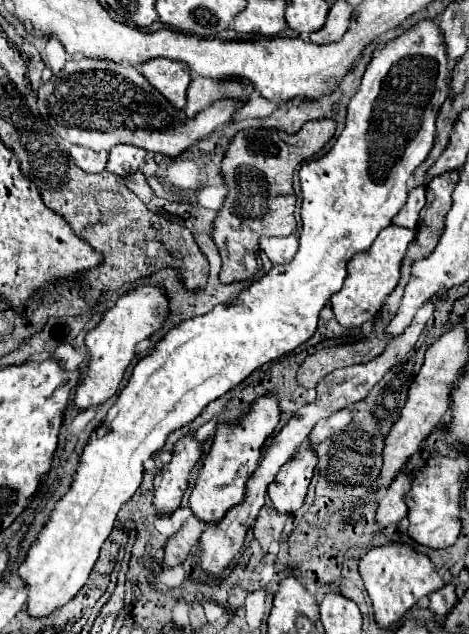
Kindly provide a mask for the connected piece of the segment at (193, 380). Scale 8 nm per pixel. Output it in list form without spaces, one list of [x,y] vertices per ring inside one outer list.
[[[420,20],[410,30],[404,30],[400,36],[374,50],[362,76],[360,90],[348,104],[346,128],[336,144],[326,156],[310,160],[300,168],[302,234],[300,248],[292,262],[272,266],[272,270],[252,282],[250,288],[242,290],[234,300],[230,298],[226,306],[218,304],[212,312],[172,328],[156,348],[134,366],[128,386],[120,392],[116,404],[90,436],[90,442],[80,456],[72,488],[58,500],[50,522],[42,528],[24,564],[18,568],[22,580],[30,586],[30,616],[48,616],[80,592],[98,560],[102,544],[116,524],[118,510],[142,484],[144,460],[164,448],[170,432],[192,422],[212,400],[238,386],[256,368],[292,352],[314,334],[320,310],[326,306],[328,298],[342,288],[346,266],[352,256],[366,252],[378,232],[390,226],[392,218],[402,210],[402,204],[406,204],[408,178],[428,158],[428,152],[434,146],[434,122],[440,106],[448,98],[452,86],[450,74],[452,66],[446,54],[442,28],[436,20]]]

